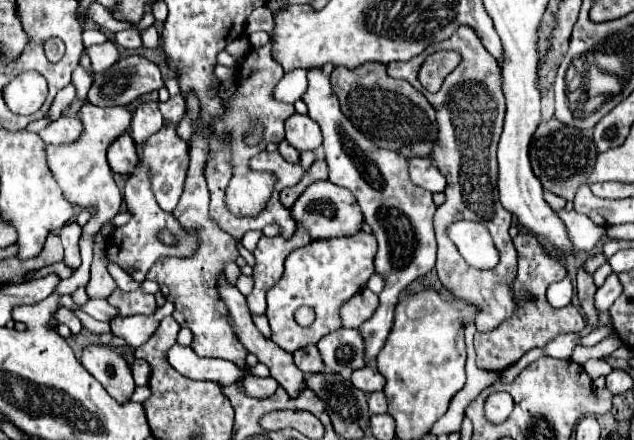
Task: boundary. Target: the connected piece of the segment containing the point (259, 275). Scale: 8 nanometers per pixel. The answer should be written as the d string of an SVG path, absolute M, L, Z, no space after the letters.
M297 226L297 234L293 234L293 238L289 238L289 240L261 236L261 240L253 252L255 286L253 286L253 292L247 296L247 304L249 304L249 310L253 316L265 314L265 310L267 310L265 294L271 290L271 286L275 286L275 282L281 280L287 256L293 250L297 250L309 242L311 242L311 238L305 234L305 230L301 230L301 226Z

